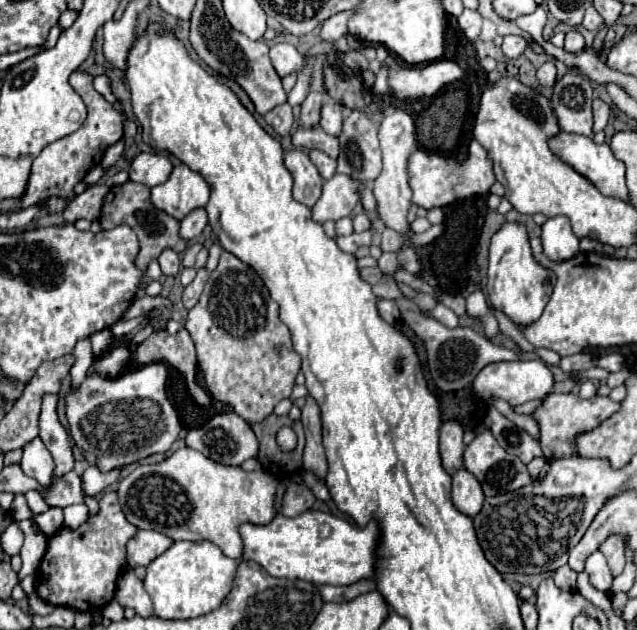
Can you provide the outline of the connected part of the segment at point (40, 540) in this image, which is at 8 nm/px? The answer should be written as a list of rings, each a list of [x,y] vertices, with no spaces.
[[[21,520],[19,522],[23,534],[25,534],[25,544],[21,548],[21,558],[23,558],[23,566],[19,570],[19,580],[23,580],[29,574],[35,574],[39,568],[39,562],[45,554],[47,548],[47,538],[41,532],[41,528],[33,522],[33,520]]]

